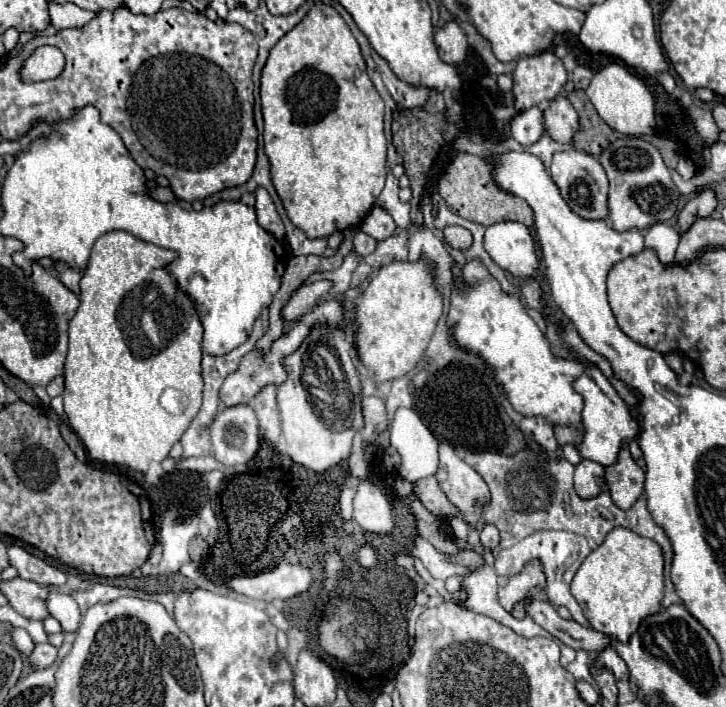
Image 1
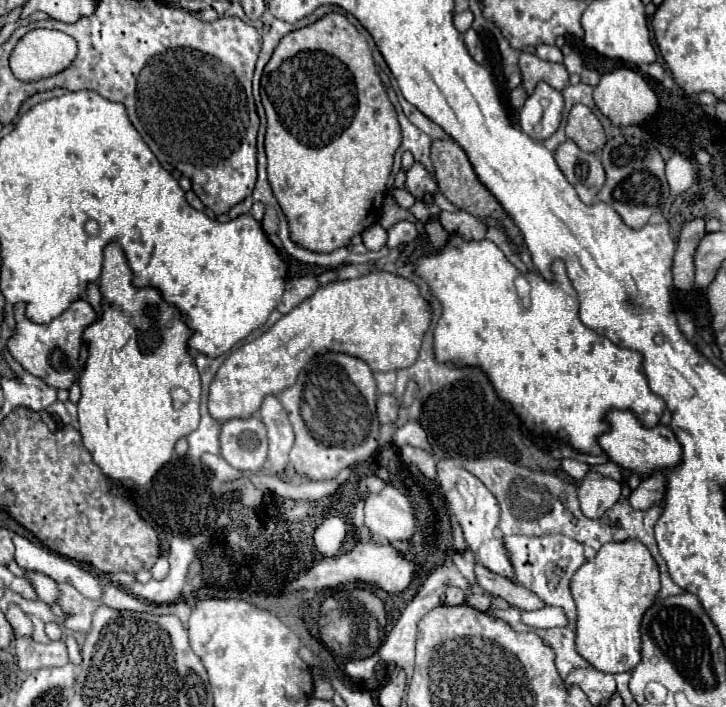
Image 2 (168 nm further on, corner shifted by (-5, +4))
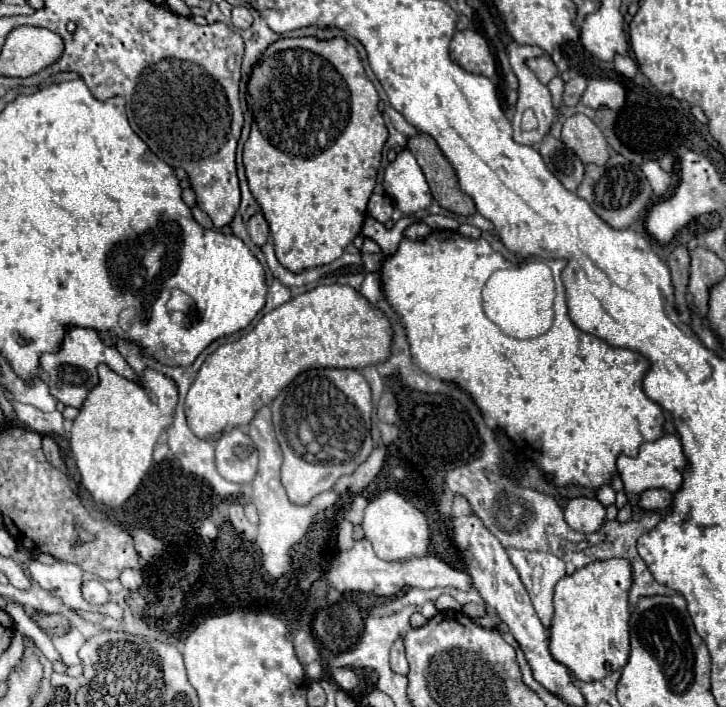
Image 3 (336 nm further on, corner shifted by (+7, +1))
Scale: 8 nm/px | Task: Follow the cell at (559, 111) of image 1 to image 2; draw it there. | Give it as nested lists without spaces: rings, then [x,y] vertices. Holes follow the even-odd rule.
[[[576,104],[570,110],[568,124],[566,124],[566,136],[574,140],[582,150],[592,152],[592,154],[600,152],[606,144],[606,134],[604,134],[600,120],[584,104]]]

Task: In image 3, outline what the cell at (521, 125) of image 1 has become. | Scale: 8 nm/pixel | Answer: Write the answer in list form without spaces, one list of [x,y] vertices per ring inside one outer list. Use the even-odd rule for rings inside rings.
[[[510,43],[508,45],[508,55],[510,55],[510,65],[518,77],[518,103],[516,103],[516,111],[514,111],[514,117],[512,117],[512,129],[514,129],[514,141],[516,143],[522,143],[522,145],[534,145],[534,143],[542,143],[544,137],[548,135],[550,131],[550,125],[554,121],[554,105],[552,105],[552,95],[548,91],[546,85],[542,85],[536,75],[526,67],[526,59],[530,57],[540,57],[544,55],[544,51],[540,47],[524,47],[524,45],[518,45],[518,43]],[[526,109],[532,109],[534,115],[536,115],[536,127],[532,131],[524,131],[522,127],[522,119],[524,119],[524,111]]]

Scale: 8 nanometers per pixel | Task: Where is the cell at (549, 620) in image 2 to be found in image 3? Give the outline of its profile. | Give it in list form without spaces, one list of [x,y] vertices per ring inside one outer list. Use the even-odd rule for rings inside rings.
[[[486,613],[486,615],[482,615],[482,617],[474,617],[474,621],[476,621],[480,627],[484,627],[484,629],[496,629],[496,627],[502,623],[502,619],[500,619],[498,613]]]

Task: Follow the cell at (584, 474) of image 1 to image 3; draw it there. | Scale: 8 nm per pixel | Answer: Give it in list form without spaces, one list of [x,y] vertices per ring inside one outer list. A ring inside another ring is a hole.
[[[576,497],[570,499],[564,509],[566,523],[580,533],[594,533],[600,529],[606,517],[606,507],[598,499]]]

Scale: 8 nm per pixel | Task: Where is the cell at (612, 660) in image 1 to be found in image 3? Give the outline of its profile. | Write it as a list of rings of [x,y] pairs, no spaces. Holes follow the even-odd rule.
[[[606,559],[588,563],[572,575],[562,577],[554,591],[554,617],[550,625],[550,653],[556,661],[566,665],[582,681],[600,681],[614,671],[620,671],[628,663],[630,637],[628,621],[630,607],[628,595],[632,589],[632,565],[628,559]]]

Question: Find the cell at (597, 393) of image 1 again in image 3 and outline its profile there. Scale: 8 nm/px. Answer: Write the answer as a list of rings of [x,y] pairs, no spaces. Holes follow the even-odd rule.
[[[664,433],[660,439],[652,441],[652,443],[644,443],[638,449],[636,457],[628,457],[628,455],[620,455],[616,461],[618,467],[618,475],[624,483],[624,491],[630,495],[638,495],[646,489],[666,489],[670,493],[676,493],[682,485],[682,469],[686,465],[686,457],[682,453],[682,443],[676,435],[672,433]]]

